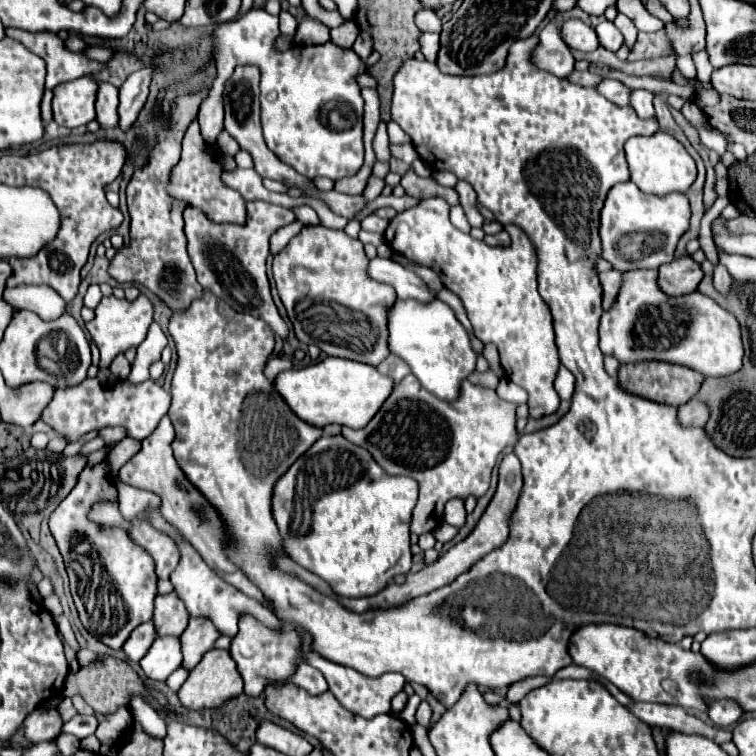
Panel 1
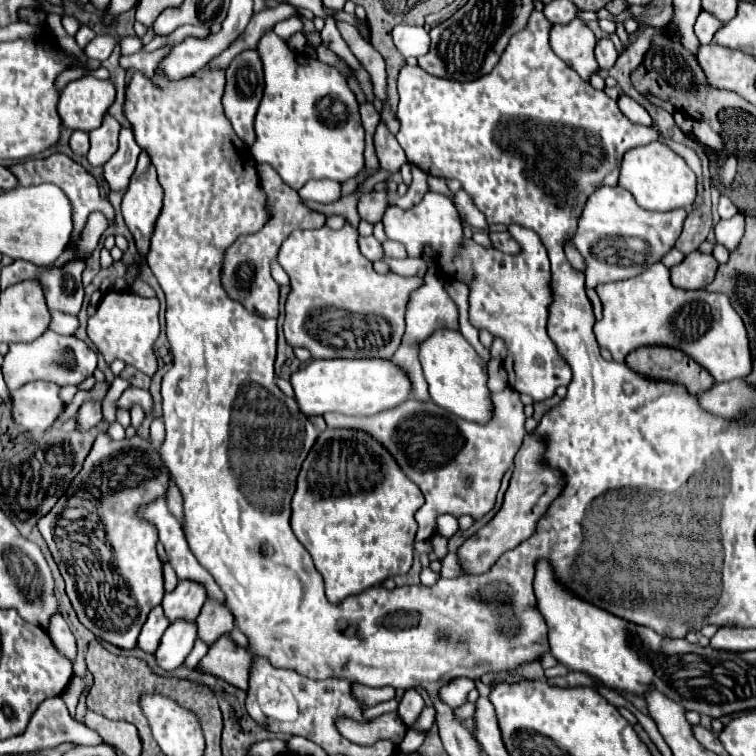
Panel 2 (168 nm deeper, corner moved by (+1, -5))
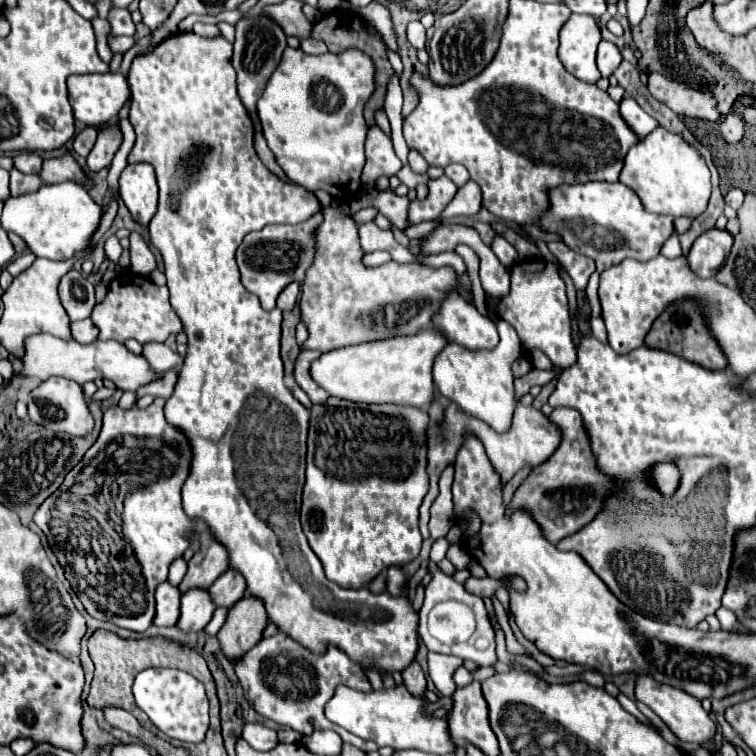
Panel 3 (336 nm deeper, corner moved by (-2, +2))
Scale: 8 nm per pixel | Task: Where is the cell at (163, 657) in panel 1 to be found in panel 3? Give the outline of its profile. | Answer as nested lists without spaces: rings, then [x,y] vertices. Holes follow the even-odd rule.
[[[190,588],[188,592],[182,594],[182,608],[180,608],[178,626],[184,632],[198,632],[210,622],[214,610],[216,610],[216,604],[210,596],[210,590]]]

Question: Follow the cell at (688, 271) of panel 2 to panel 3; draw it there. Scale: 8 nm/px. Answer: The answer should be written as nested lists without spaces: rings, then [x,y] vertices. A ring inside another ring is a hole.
[[[712,228],[712,230],[704,232],[688,254],[690,268],[700,278],[712,278],[724,264],[728,252],[732,248],[732,242],[734,242],[734,238],[728,230]]]

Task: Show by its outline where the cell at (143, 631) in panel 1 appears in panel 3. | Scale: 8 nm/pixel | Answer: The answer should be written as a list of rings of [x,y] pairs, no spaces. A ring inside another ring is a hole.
[[[168,580],[156,588],[156,618],[158,626],[174,626],[180,618],[180,590]]]

